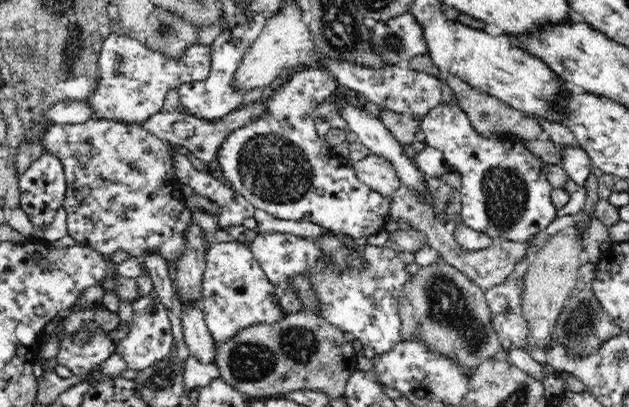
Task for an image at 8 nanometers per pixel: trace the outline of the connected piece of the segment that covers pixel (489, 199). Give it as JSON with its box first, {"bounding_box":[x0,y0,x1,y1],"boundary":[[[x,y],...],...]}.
{"bounding_box":[421,98,558,241],"boundary":[[[456,98],[453,104],[438,104],[421,121],[421,129],[426,144],[439,149],[445,163],[460,174],[462,225],[467,225],[480,233],[487,233],[493,240],[529,241],[536,233],[546,229],[548,224],[558,217],[558,209],[552,203],[552,185],[546,180],[547,169],[539,157],[527,150],[525,140],[515,136],[486,138],[478,135],[472,128],[465,112],[458,106]]]}

